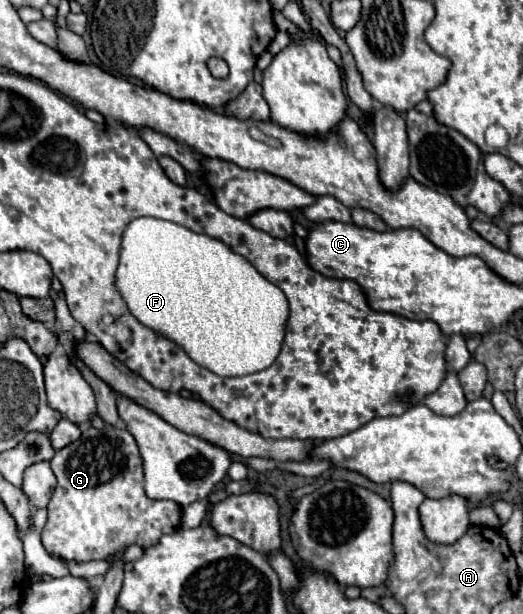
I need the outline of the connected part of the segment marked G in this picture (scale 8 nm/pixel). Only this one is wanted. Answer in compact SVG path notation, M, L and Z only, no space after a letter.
M105 424L103 430L87 428L79 440L61 448L51 458L57 478L47 506L47 524L41 532L43 546L67 560L105 560L129 544L149 548L163 534L175 532L181 508L171 500L149 500L143 490L143 464L135 438L125 426Z

